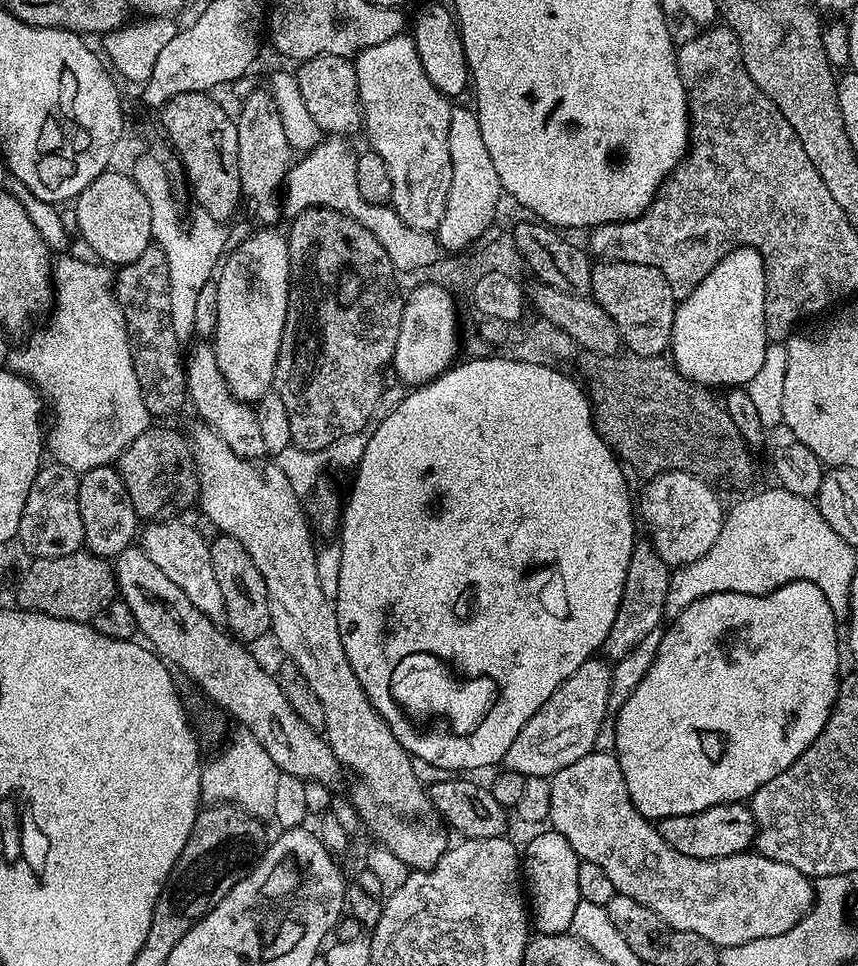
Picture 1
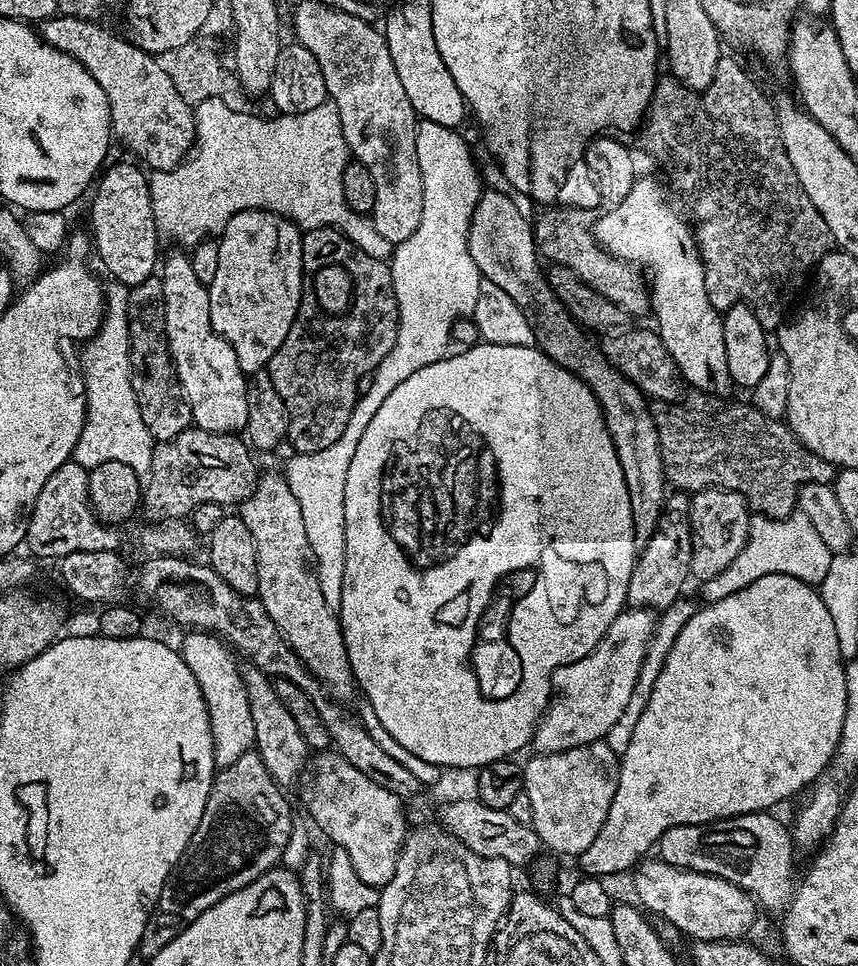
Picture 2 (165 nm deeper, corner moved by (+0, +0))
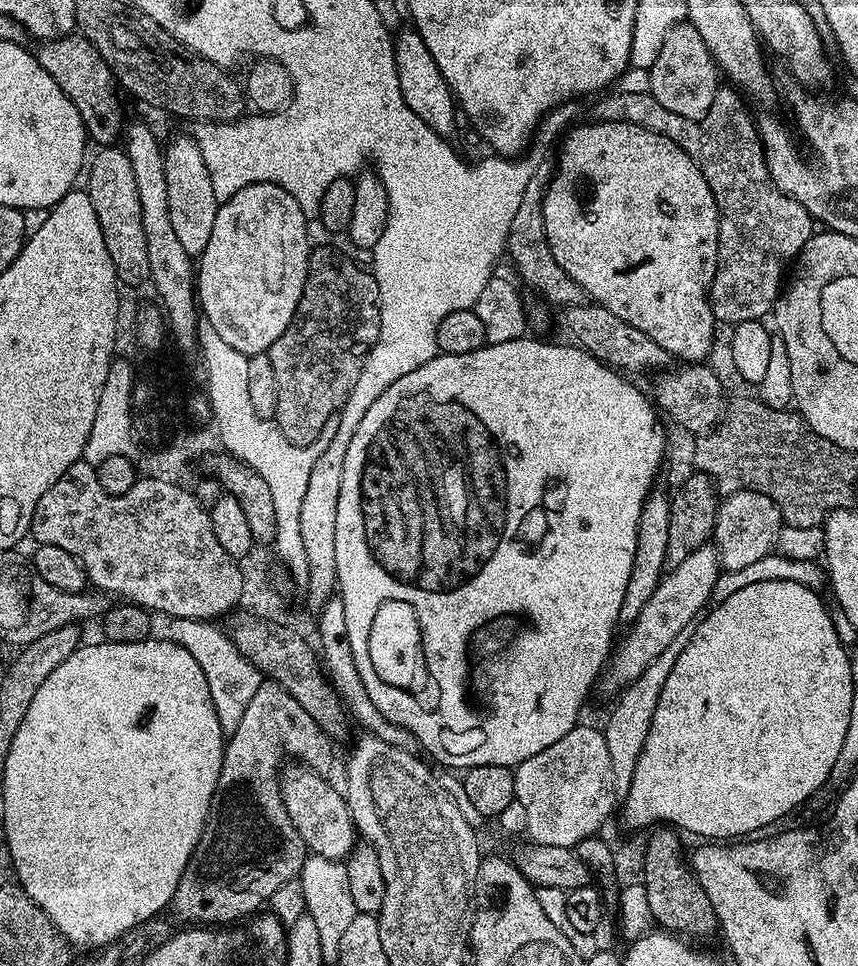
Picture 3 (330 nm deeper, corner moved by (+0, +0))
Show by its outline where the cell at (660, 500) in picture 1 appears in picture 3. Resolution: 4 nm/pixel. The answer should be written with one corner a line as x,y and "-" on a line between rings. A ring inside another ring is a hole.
749,488
727,493
719,501
716,525
712,531
714,547
720,554
721,569
726,572
742,570
758,562
758,558
769,555
777,547
781,527
780,508
766,494
751,492

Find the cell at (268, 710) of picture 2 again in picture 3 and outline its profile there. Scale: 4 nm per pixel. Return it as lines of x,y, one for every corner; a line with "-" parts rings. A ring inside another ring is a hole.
285,763
280,773
282,802
286,802
286,814
290,814
290,822
294,822
298,834
302,834
305,849
309,853
344,862
358,843
358,833
345,793
336,792
335,786
327,784
320,776
323,775
317,769
306,764

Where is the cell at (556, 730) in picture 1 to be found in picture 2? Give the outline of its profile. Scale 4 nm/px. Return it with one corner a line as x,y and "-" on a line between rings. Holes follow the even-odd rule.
629,607
610,622
610,630
602,634
598,646
594,646
586,658
565,664
552,675
554,695
532,735
533,753
545,756
565,752
607,737
610,726
618,722
622,710
630,703
630,694
634,694
657,619
655,611

